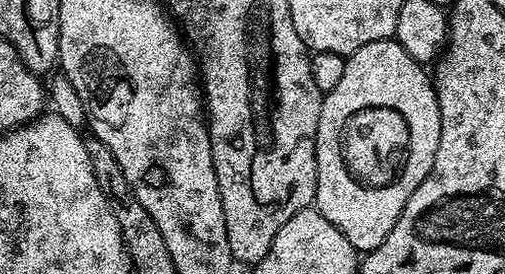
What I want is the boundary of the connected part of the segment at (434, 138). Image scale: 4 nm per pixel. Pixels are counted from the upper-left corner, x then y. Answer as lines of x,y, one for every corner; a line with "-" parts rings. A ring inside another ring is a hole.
377,40
357,48
347,58
341,81
323,96
315,141
317,188
313,206
357,251
366,252
383,243
393,232
409,196
433,168
437,144
441,144
441,108
432,75
423,70
424,63
413,60
399,42

